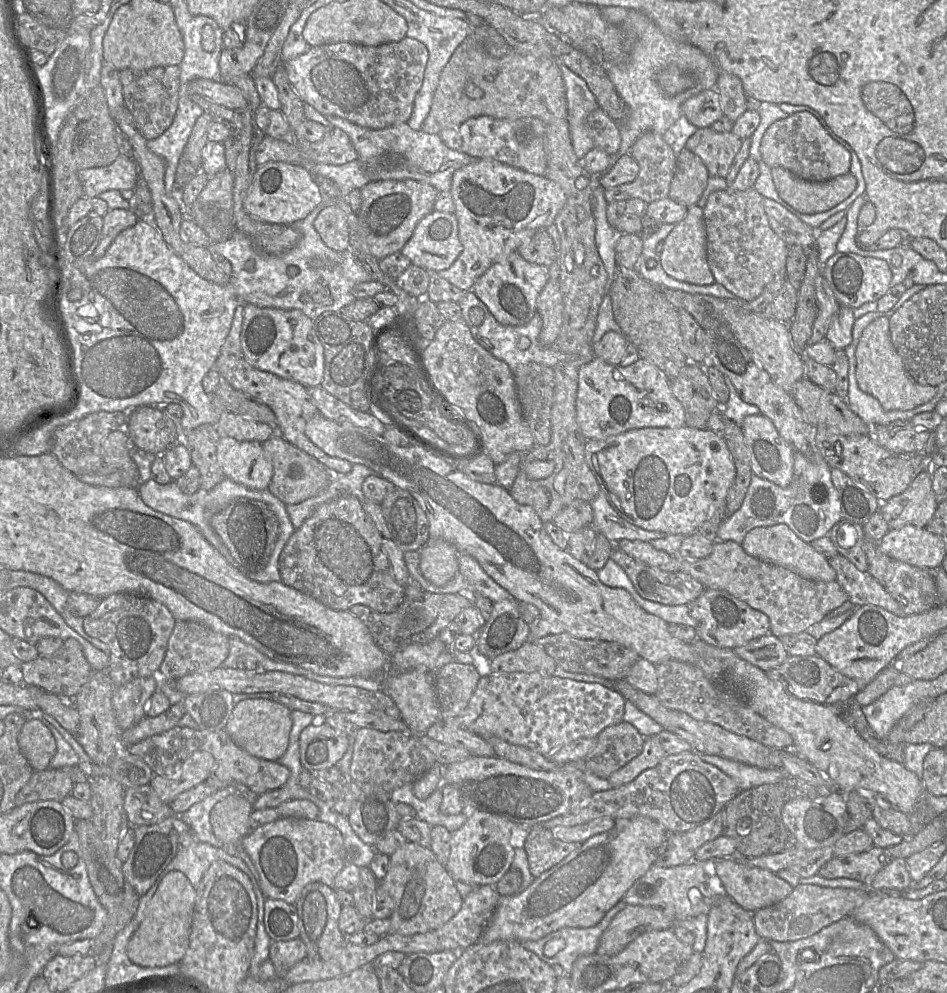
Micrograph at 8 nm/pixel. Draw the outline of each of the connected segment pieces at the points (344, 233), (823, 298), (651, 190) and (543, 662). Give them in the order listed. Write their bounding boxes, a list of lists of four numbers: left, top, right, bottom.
[[314,205,349,252],[809,274,840,345],[604,131,677,204],[490,641,556,677]]

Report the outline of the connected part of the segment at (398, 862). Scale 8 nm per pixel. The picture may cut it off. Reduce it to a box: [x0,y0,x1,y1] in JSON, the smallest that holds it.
[379,841,463,936]

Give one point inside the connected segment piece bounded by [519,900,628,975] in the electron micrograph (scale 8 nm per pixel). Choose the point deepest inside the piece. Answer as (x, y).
(578, 941)

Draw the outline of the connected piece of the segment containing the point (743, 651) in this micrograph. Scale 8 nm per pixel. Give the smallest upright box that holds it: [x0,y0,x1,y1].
[733,633,789,672]

